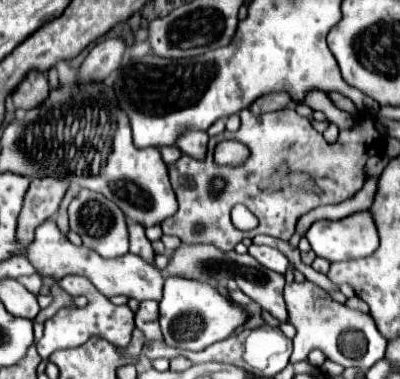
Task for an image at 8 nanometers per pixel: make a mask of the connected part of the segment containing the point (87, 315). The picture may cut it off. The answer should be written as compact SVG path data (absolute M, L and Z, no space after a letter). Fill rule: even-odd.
M88 297L88 305L82 309L60 309L54 317L50 317L44 323L44 337L36 343L38 353L42 359L48 359L54 351L58 349L70 349L70 347L78 347L82 343L86 343L90 337L100 337L100 339L108 339L110 343L116 343L116 347L128 347L128 343L132 341L132 331L134 331L134 313L130 311L130 307L118 307L112 301L108 301L106 297L102 297L104 301L90 301Z

